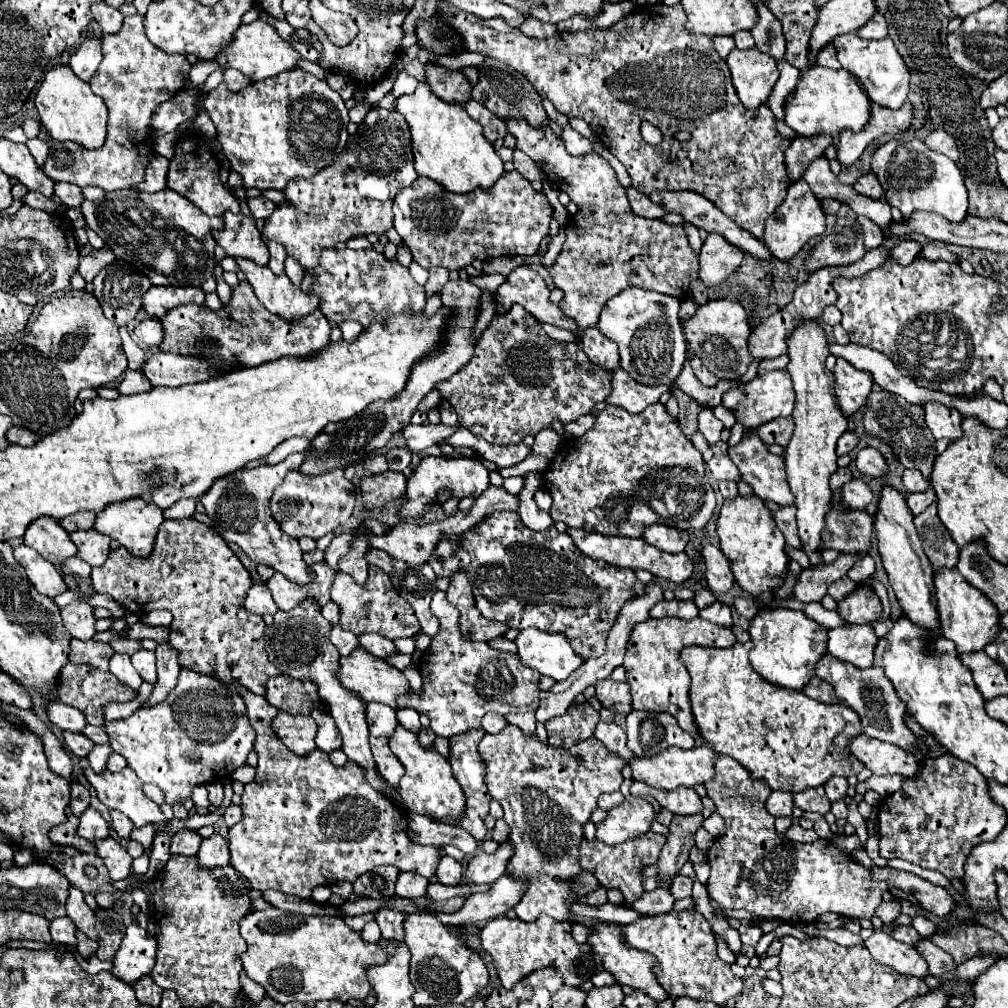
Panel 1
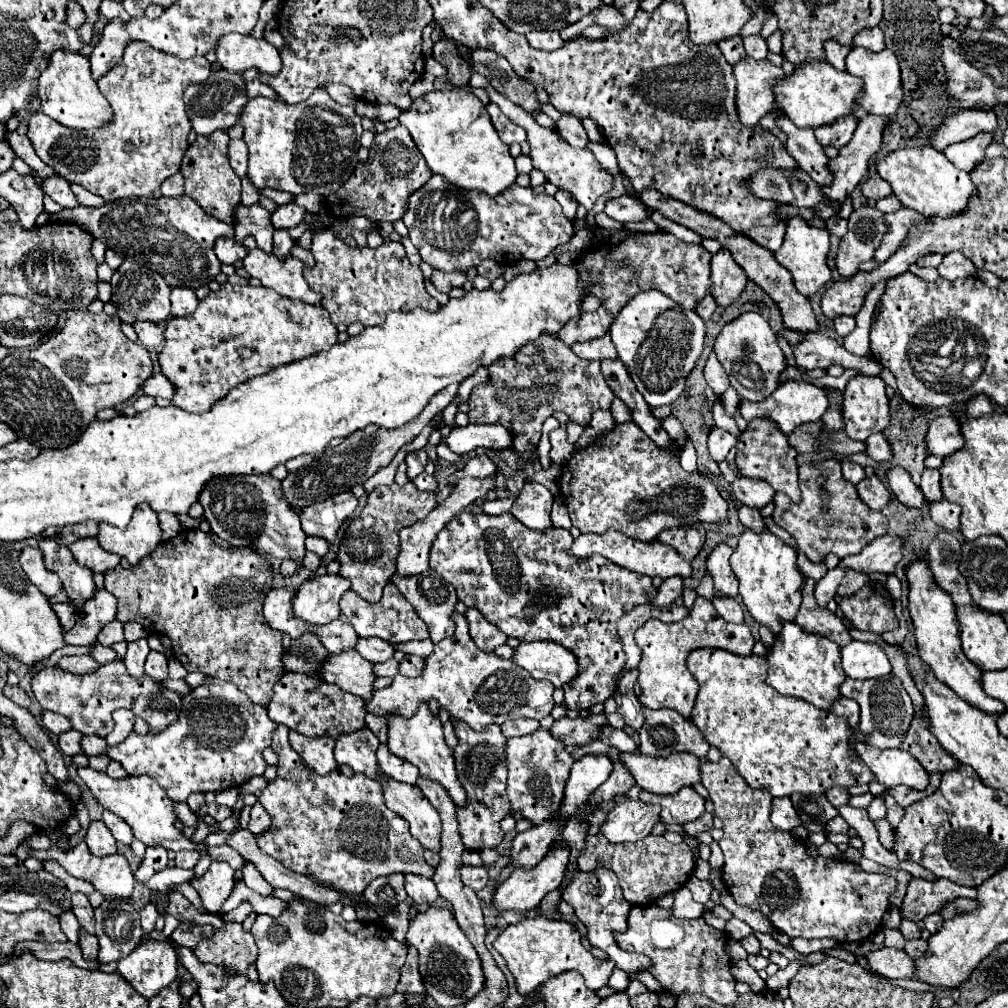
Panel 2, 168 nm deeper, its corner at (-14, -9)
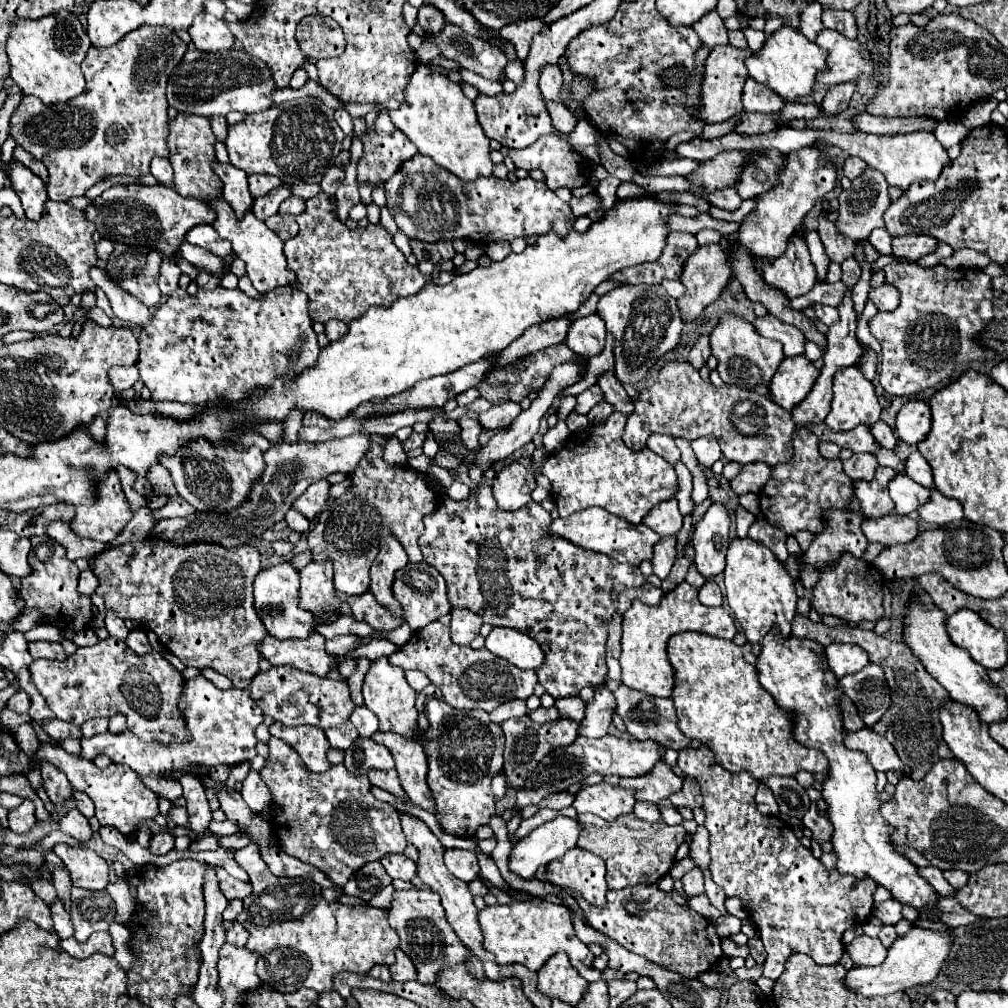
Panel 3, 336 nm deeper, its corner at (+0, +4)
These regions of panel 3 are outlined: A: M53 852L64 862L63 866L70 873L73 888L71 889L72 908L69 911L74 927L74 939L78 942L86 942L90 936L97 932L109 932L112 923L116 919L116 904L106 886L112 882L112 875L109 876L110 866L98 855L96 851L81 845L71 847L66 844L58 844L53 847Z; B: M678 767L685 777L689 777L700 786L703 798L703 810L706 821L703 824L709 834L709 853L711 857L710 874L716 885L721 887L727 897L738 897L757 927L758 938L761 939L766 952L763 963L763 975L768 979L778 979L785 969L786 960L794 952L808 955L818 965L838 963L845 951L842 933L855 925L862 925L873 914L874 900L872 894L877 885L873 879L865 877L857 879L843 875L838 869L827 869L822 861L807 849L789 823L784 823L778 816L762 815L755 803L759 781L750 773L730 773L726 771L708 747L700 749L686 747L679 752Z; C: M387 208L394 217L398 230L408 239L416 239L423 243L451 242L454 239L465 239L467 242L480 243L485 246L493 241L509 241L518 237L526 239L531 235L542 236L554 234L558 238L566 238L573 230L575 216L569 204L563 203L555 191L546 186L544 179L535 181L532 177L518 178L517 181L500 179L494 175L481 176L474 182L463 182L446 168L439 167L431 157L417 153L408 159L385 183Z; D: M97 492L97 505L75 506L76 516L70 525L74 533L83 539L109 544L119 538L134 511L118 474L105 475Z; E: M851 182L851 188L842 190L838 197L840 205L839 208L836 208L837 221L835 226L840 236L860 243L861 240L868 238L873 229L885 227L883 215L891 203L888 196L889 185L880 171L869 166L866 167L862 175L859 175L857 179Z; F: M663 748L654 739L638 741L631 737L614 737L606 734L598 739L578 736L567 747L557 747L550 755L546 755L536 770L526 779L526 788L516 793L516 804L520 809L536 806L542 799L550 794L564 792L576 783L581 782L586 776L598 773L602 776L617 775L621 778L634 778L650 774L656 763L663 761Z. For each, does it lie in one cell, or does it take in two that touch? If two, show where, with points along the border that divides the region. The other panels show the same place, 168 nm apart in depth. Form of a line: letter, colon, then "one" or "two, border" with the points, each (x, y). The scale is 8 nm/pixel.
A: two, border (73, 887), (88, 888), (90, 890), (105, 889)
B: one
C: one
D: one
E: one
F: one

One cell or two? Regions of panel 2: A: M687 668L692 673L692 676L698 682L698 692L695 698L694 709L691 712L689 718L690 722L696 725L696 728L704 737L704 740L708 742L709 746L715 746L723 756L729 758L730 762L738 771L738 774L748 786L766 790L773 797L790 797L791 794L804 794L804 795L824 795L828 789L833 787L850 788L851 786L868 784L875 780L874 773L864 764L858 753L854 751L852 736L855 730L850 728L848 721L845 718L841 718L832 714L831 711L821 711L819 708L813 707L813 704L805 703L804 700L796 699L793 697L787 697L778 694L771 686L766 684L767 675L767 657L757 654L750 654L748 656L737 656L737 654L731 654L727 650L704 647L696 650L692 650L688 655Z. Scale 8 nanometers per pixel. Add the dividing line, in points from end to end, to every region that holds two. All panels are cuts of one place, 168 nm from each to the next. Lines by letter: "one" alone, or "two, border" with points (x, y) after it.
A: one

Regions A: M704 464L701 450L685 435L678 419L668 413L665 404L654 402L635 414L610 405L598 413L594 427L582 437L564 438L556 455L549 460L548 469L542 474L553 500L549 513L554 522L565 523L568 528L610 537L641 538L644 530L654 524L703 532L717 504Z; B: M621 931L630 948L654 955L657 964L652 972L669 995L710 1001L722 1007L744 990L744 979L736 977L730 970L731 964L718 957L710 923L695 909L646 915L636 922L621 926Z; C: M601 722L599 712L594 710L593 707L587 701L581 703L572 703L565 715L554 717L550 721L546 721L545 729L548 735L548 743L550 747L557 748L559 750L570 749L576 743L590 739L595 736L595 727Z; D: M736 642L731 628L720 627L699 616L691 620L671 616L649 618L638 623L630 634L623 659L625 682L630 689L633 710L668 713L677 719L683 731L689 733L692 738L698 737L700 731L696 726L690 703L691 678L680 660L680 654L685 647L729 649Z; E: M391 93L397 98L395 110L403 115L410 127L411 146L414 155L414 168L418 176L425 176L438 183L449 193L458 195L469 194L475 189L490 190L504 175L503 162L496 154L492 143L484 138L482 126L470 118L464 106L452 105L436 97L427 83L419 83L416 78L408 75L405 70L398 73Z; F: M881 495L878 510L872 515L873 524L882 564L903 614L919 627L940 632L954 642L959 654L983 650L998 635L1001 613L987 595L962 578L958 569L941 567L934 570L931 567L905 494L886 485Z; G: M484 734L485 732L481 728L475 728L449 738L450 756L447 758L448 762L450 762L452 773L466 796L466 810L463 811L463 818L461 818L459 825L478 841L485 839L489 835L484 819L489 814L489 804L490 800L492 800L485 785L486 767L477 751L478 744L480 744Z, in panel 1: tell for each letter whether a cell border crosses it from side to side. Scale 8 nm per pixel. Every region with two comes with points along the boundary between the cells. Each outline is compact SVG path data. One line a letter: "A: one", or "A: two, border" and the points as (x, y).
A: one
B: one
C: one
D: one
E: two, border (419, 83), (411, 92), (402, 94), (397, 98)
F: two, border (935, 570), (932, 582), (940, 631)
G: one

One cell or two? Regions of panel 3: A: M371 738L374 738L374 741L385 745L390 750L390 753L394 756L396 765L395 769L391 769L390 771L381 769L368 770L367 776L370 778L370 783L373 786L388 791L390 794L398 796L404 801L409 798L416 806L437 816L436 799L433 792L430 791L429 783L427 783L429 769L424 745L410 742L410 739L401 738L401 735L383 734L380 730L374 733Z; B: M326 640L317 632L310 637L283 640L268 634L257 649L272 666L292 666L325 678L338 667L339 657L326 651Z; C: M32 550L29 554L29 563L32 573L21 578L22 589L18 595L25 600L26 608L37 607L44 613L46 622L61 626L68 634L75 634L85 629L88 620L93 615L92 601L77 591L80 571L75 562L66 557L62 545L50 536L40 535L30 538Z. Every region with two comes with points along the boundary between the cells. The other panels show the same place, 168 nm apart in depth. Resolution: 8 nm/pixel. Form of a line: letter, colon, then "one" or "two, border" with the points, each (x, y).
A: two, border (395, 769), (400, 784), (407, 798)
B: one
C: one

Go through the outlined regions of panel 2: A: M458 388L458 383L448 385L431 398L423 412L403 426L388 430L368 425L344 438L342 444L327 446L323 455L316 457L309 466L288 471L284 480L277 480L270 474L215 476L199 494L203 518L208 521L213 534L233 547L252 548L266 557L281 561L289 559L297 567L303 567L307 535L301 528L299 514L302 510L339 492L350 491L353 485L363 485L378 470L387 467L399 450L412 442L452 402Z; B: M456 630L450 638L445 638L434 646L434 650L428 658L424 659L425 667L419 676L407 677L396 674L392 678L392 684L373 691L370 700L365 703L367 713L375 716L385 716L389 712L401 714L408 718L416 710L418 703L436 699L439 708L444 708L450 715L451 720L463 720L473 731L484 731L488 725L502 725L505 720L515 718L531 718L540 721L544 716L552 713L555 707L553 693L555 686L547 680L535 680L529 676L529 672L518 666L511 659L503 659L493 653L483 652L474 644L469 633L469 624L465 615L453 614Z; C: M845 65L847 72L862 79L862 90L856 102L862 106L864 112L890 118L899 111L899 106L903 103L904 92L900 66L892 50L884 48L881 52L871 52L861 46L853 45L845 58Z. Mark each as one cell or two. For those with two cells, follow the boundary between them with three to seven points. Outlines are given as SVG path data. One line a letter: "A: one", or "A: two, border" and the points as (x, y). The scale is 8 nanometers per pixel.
A: two, border (281, 481), (280, 486), (283, 498), (298, 515)
B: one
C: one

